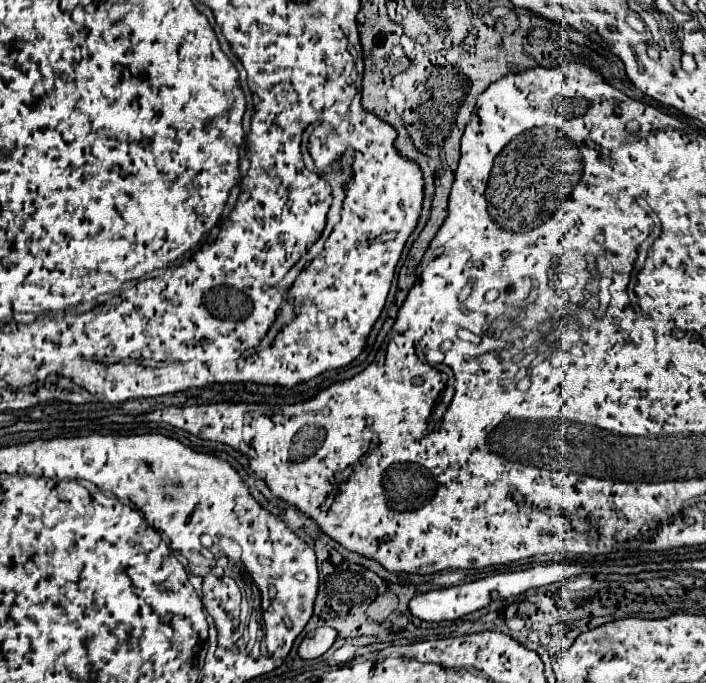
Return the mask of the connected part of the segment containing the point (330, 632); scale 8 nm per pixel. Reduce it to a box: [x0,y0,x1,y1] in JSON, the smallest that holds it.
[299,627,337,659]

